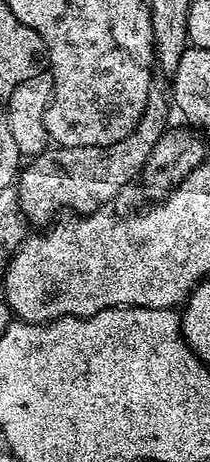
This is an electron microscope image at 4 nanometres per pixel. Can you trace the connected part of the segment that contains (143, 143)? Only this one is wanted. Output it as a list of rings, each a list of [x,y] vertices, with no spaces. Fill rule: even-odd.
[[[155,77],[151,80],[149,97],[145,103],[145,113],[141,113],[141,121],[137,121],[133,133],[121,137],[119,143],[114,143],[111,147],[56,146],[44,151],[42,155],[34,156],[28,162],[31,164],[28,167],[26,164],[17,176],[19,204],[27,223],[35,229],[46,228],[60,214],[58,211],[69,206],[74,199],[83,199],[82,210],[87,213],[114,204],[114,199],[134,179],[136,182],[142,176],[143,166],[145,161],[149,161],[153,145],[161,141],[168,129],[167,118],[170,117],[171,111],[173,115],[173,99],[169,94],[168,84],[162,78]]]

